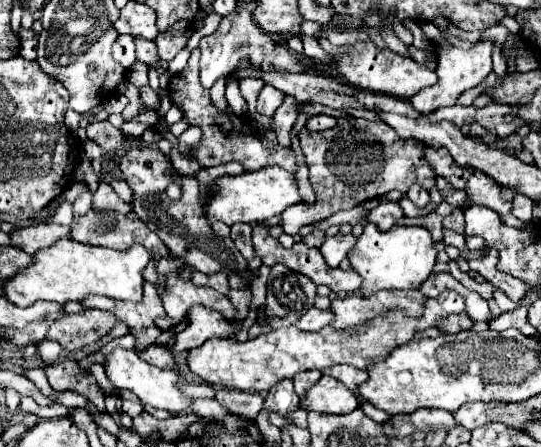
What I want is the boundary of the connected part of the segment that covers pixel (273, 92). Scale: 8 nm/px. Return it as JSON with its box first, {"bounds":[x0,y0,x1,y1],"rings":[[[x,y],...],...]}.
{"bounds":[257,85,285,117],"rings":[[[265,85],[259,93],[259,99],[257,99],[257,111],[271,117],[277,111],[277,107],[283,103],[283,97],[285,95],[279,89],[275,89],[271,85]]]}

